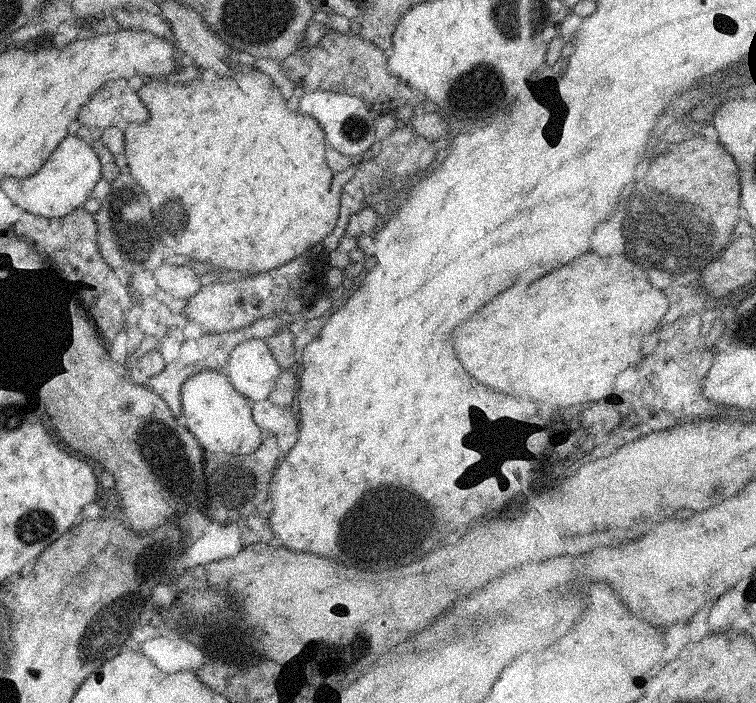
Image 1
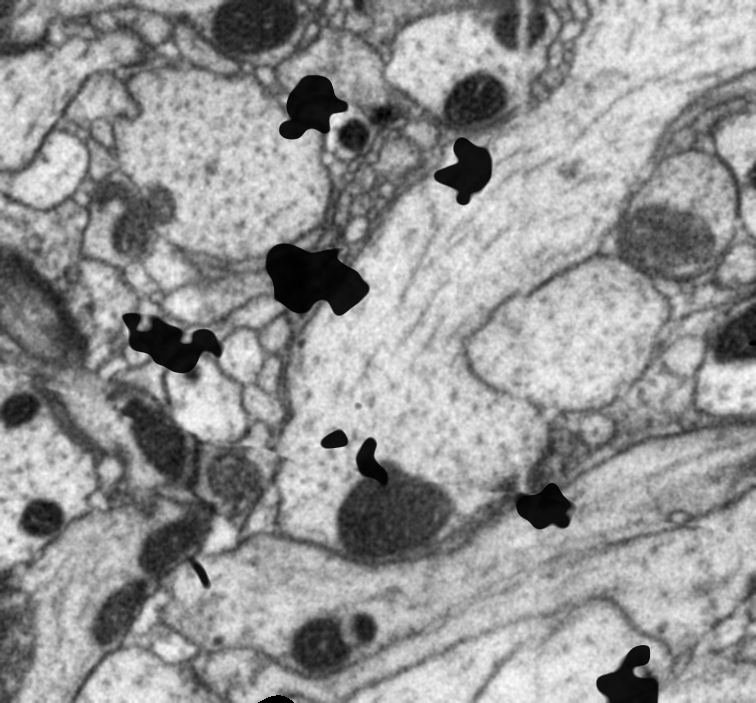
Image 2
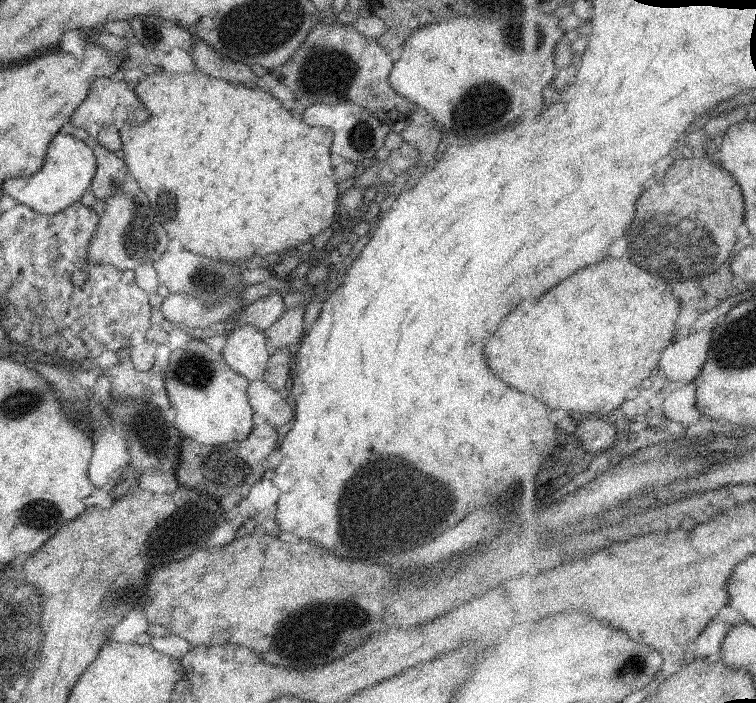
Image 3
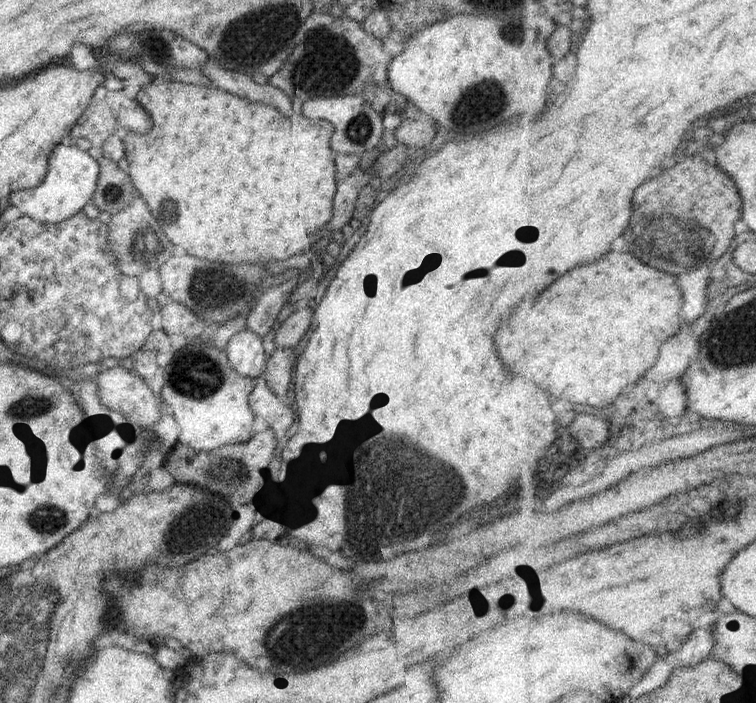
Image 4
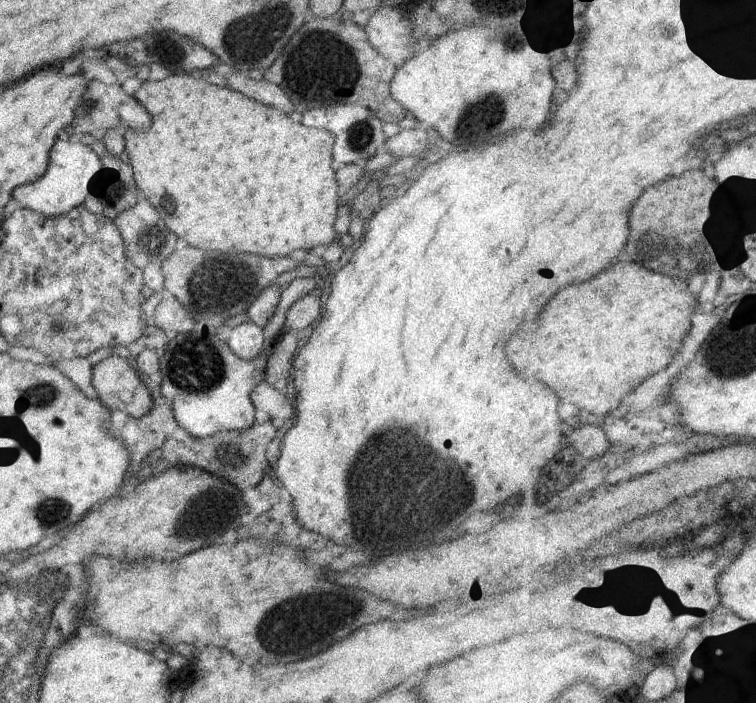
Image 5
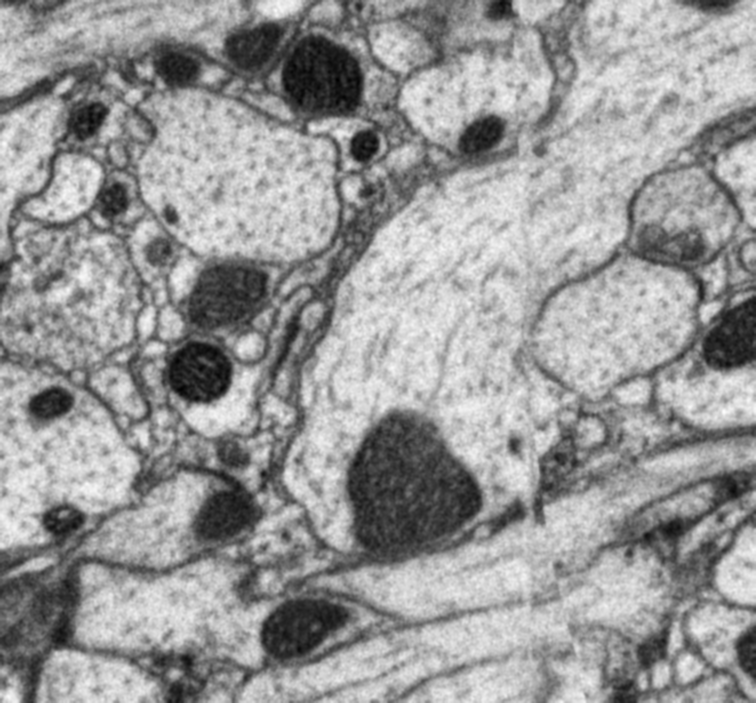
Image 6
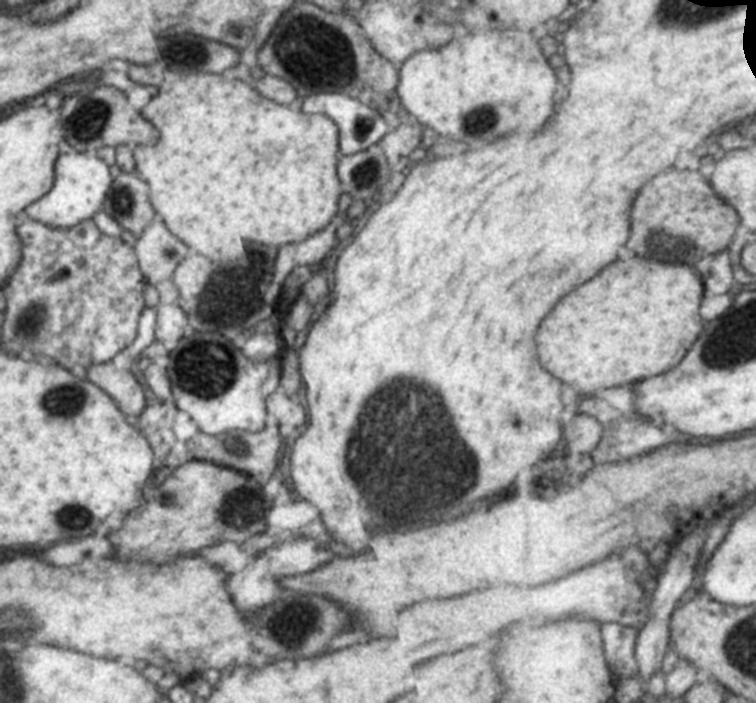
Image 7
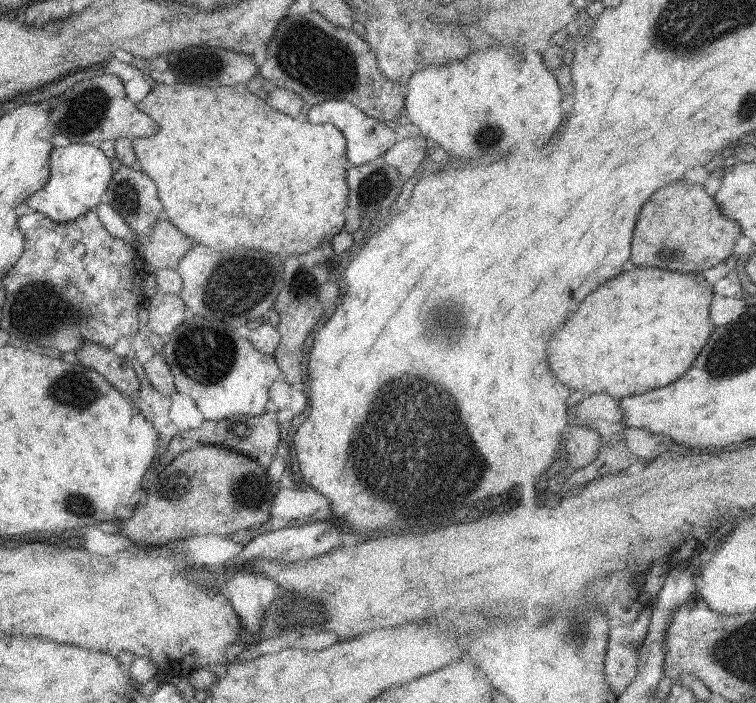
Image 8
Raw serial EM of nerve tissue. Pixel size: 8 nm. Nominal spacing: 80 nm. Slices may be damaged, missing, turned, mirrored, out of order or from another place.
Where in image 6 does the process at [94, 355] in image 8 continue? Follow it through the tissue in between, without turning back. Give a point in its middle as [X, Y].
[113, 385]

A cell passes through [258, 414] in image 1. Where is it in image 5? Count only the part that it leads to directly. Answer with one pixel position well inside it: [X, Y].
[264, 397]

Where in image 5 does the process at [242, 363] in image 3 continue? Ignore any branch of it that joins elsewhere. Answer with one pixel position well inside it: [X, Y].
[245, 341]

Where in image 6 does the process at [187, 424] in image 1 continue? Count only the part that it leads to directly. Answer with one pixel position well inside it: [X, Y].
[214, 395]

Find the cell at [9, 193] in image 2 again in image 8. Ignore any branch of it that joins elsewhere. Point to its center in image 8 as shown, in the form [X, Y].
[79, 175]

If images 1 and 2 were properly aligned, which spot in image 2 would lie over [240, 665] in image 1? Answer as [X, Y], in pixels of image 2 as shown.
[242, 659]

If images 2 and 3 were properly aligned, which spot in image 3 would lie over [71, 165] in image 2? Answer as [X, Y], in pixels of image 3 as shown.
[78, 167]

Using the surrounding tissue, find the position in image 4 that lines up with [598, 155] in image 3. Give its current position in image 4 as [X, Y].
[597, 148]

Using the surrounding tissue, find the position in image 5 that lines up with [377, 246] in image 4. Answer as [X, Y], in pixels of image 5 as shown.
[378, 253]

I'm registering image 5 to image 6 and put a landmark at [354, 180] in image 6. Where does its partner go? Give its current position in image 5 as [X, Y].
[353, 170]

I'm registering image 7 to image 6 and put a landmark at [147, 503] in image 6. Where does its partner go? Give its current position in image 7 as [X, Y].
[150, 503]

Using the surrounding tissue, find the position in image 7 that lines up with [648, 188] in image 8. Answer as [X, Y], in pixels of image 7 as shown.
[644, 178]

